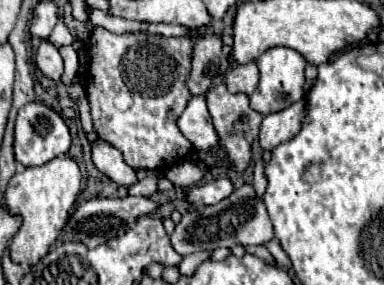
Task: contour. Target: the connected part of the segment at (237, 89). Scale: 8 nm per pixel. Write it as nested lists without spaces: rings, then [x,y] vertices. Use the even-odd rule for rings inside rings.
[[[248,62],[248,64],[234,64],[228,74],[226,74],[226,86],[228,92],[232,94],[252,94],[258,86],[258,66],[256,62]]]

